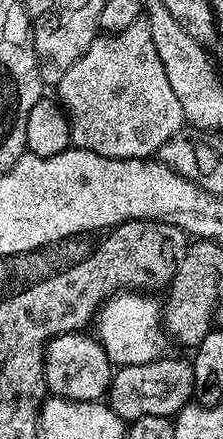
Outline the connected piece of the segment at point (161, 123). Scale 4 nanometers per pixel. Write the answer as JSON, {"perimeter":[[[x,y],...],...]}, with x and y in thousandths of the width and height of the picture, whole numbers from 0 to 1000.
{"perimeter":[[[641,50],[538,73],[430,82],[399,114],[381,114],[381,123],[345,132],[309,159],[291,159],[265,180],[256,207],[260,235],[296,257],[314,326],[417,351],[547,364],[677,360],[740,323],[758,323],[758,314],[776,314],[776,305],[830,287],[812,232],[794,232],[794,214],[776,214],[776,196],[758,196],[740,150],[722,150],[704,105],[686,105],[686,77],[668,77]]]}

